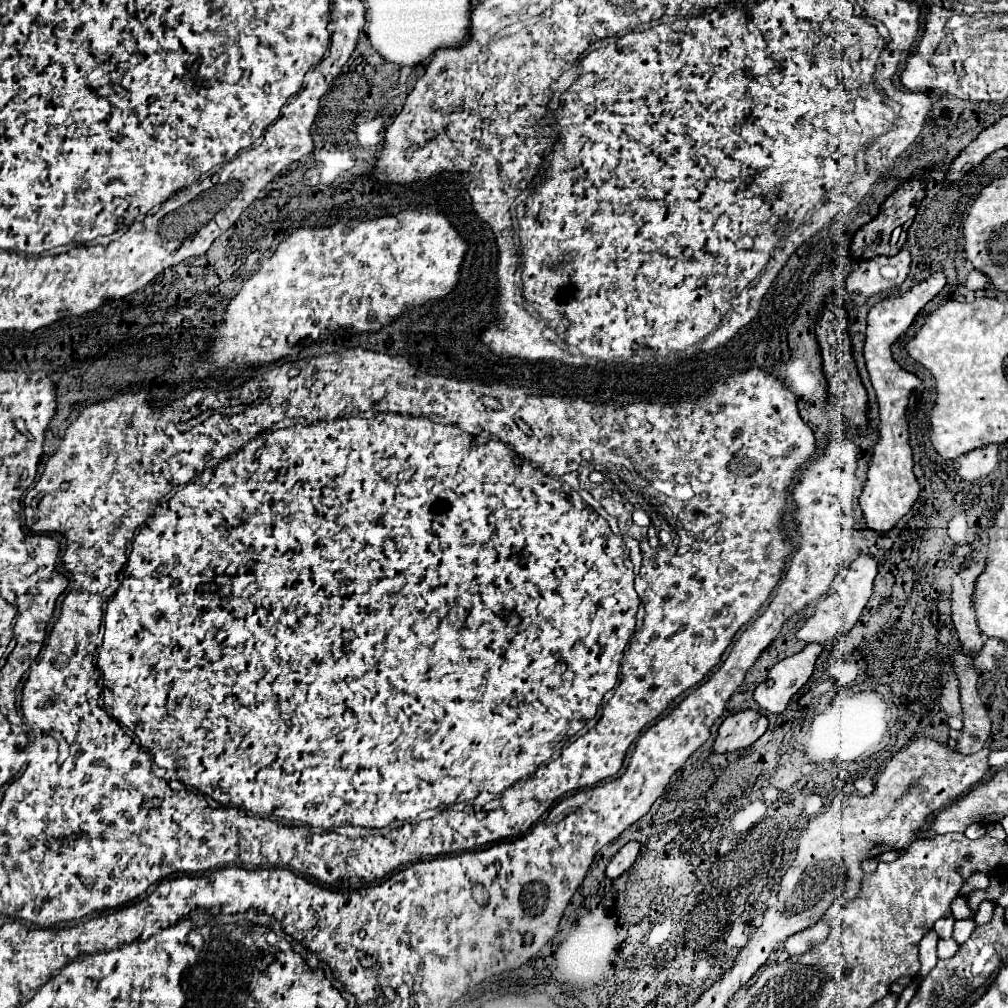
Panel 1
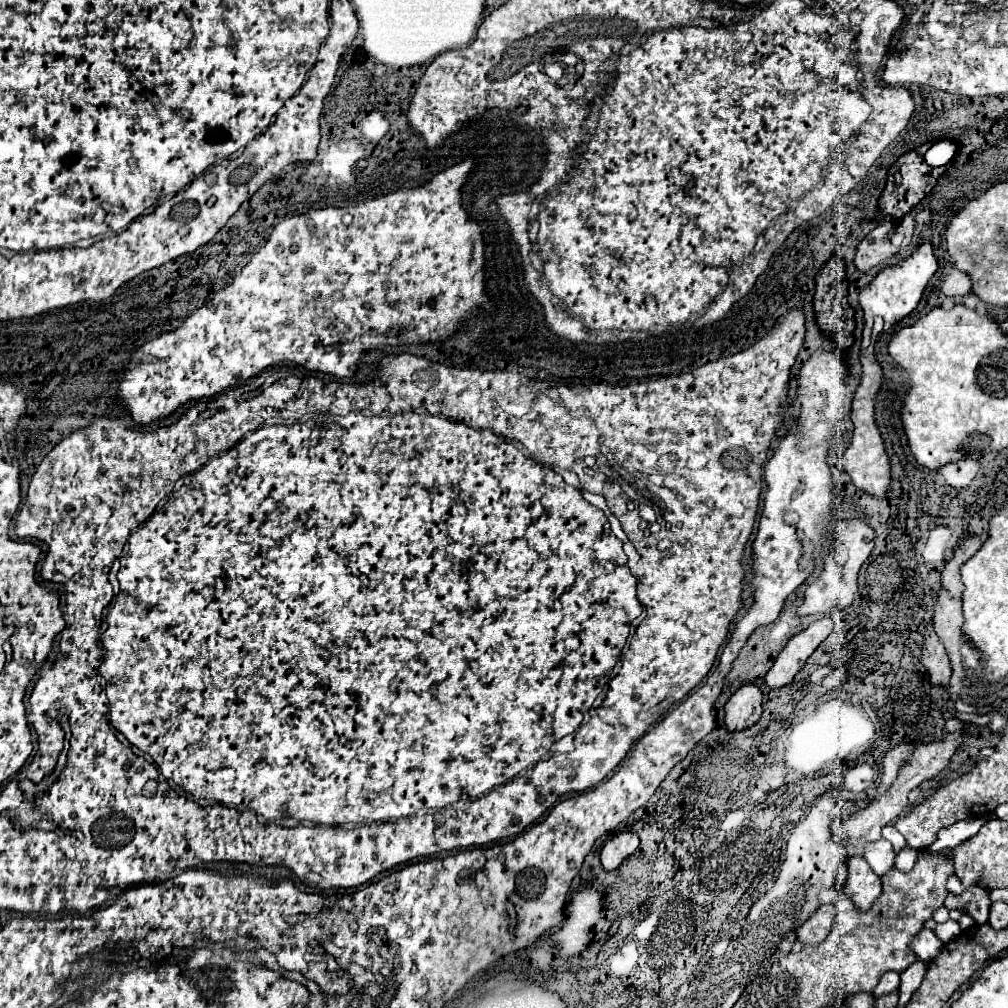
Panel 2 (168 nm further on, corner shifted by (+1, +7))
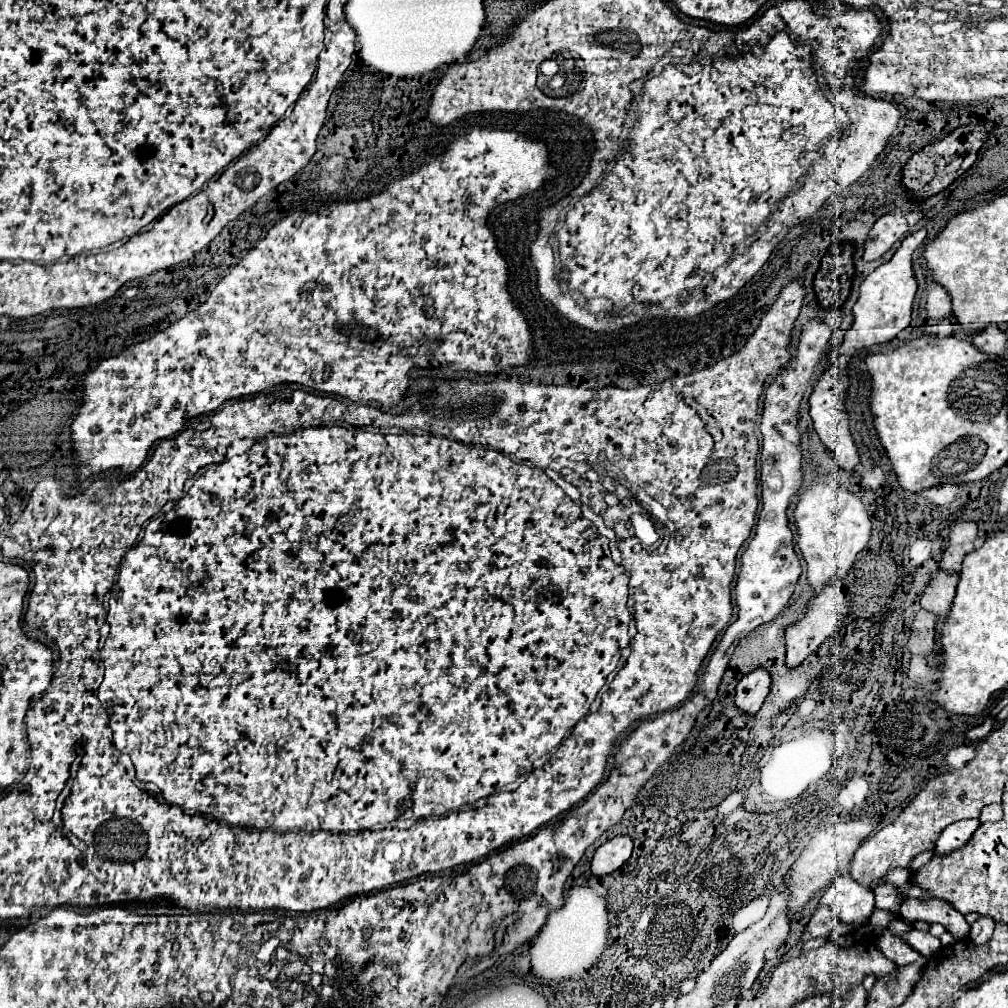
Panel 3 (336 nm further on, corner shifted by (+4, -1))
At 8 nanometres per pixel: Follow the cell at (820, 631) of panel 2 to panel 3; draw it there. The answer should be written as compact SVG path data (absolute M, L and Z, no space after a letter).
M841 584L825 586L819 592L819 596L811 600L805 618L785 630L785 642L787 642L785 662L787 662L787 668L797 668L805 658L809 658L837 630L839 616L841 616L841 612L847 612L847 606L849 606L847 604L847 594L845 594L845 588Z

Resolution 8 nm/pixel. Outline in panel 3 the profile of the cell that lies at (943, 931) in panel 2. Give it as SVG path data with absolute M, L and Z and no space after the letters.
M911 930L907 934L901 936L909 946L917 948L919 954L923 954L925 958L929 958L931 954L935 954L941 948L941 940L929 932L921 932L921 930Z

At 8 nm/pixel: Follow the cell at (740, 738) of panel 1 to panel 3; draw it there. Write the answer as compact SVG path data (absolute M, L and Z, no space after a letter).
M757 668L751 674L743 676L743 680L737 684L735 690L735 706L739 712L743 714L757 714L763 700L769 694L769 686L771 686L771 678L767 674L767 670Z

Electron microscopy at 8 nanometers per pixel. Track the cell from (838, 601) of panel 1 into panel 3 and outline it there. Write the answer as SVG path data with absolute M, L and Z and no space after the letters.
M817 476L815 484L799 498L795 522L799 530L799 548L807 562L807 580L815 594L823 590L821 586L845 580L857 554L867 546L871 536L871 520L863 502L837 480L821 480L821 476Z

